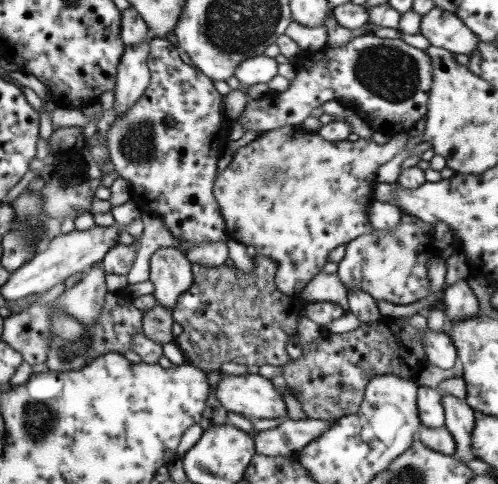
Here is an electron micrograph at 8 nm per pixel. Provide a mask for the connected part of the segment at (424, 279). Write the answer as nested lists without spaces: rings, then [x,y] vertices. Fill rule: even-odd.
[[[403,211],[400,224],[394,230],[375,229],[370,234],[363,234],[346,245],[345,255],[339,262],[336,277],[344,283],[346,289],[366,290],[374,301],[386,301],[394,305],[409,305],[431,295],[431,284],[428,271],[432,258],[440,257],[434,243],[434,224]]]

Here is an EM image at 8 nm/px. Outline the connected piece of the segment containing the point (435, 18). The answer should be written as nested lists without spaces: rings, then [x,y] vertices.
[[[434,7],[421,17],[420,34],[423,34],[432,46],[448,50],[454,54],[472,54],[481,40],[460,20],[455,13]]]

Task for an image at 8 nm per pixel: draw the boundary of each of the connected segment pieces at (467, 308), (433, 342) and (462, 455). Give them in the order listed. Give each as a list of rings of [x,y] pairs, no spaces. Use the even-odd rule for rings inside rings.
[[[467,278],[461,279],[452,287],[444,288],[443,291],[445,313],[450,321],[462,321],[480,313],[479,302],[468,285]]]
[[[427,328],[422,336],[422,343],[426,351],[426,360],[438,368],[450,370],[456,364],[457,350],[445,332],[434,332]]]
[[[449,393],[442,395],[442,407],[445,411],[445,427],[456,441],[453,456],[467,464],[475,458],[471,453],[471,432],[476,423],[475,411],[467,403],[460,402],[456,396]]]

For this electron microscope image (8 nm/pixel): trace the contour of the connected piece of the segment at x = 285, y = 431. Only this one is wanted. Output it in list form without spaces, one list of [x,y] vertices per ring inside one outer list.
[[[284,419],[274,429],[260,431],[255,440],[255,454],[264,456],[297,455],[311,440],[319,437],[335,422],[326,420],[303,419],[292,421]]]

